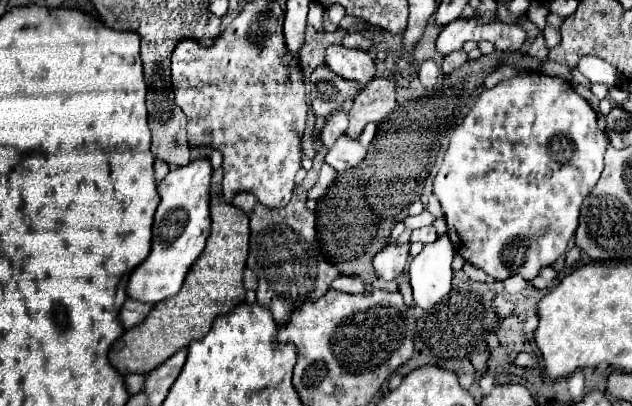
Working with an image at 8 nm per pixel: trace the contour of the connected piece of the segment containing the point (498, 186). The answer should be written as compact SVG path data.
M544 74L514 76L508 80L502 80L500 84L496 84L490 90L484 90L480 94L480 98L476 100L476 104L472 106L472 110L468 112L468 116L464 118L464 122L454 130L452 140L450 140L450 148L448 148L444 162L434 178L434 194L442 204L444 218L448 224L448 238L454 244L454 250L464 260L472 262L476 268L482 268L494 280L504 280L512 274L520 274L526 280L534 280L544 266L552 266L564 254L570 238L574 236L574 232L578 228L578 214L580 214L582 200L592 192L592 188L596 186L596 182L602 174L602 164L604 164L602 158L604 158L606 146L608 146L608 140L596 124L596 112L592 110L592 106L582 96L578 96L568 86L568 82L564 82L560 78L550 78Z

